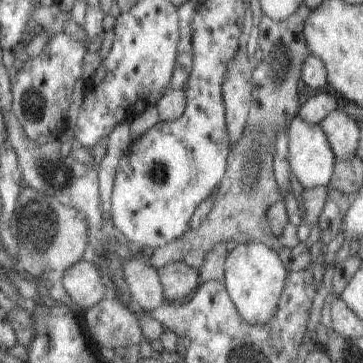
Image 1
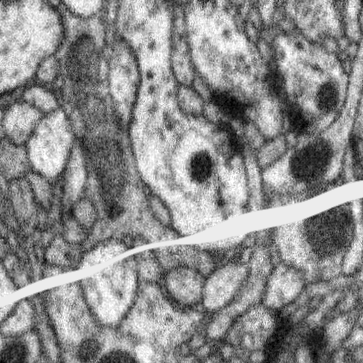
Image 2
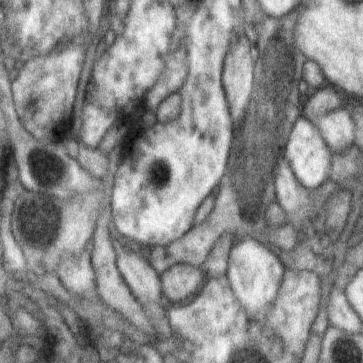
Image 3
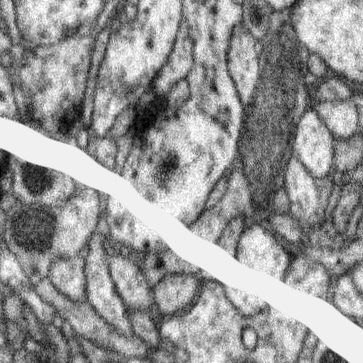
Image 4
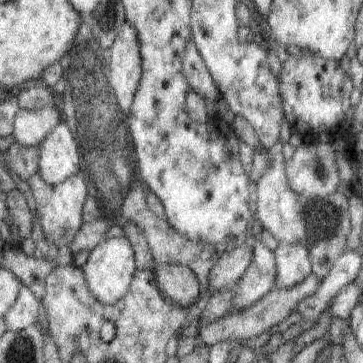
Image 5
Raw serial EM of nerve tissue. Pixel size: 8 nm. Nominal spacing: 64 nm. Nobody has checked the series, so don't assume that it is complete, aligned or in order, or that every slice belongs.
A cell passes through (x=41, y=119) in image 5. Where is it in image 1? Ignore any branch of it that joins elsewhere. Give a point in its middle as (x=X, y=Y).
(x=341, y=136)

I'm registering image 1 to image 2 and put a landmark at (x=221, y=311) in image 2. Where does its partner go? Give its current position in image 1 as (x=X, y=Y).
(x=142, y=308)

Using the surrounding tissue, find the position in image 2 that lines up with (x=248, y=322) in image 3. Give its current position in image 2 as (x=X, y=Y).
(x=116, y=329)

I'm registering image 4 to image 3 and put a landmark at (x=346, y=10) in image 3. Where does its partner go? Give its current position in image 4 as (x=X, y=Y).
(x=351, y=4)

